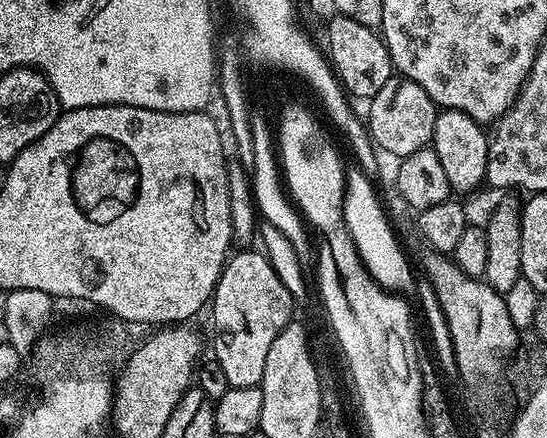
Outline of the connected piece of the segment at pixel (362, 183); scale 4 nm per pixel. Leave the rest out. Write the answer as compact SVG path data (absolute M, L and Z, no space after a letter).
M360 169L346 172L346 193L343 200L343 214L345 215L346 229L361 255L363 265L370 275L383 289L389 290L402 297L411 297L416 294L417 277L413 275L413 269L385 215L385 211L377 197L377 193L371 183L372 178Z

